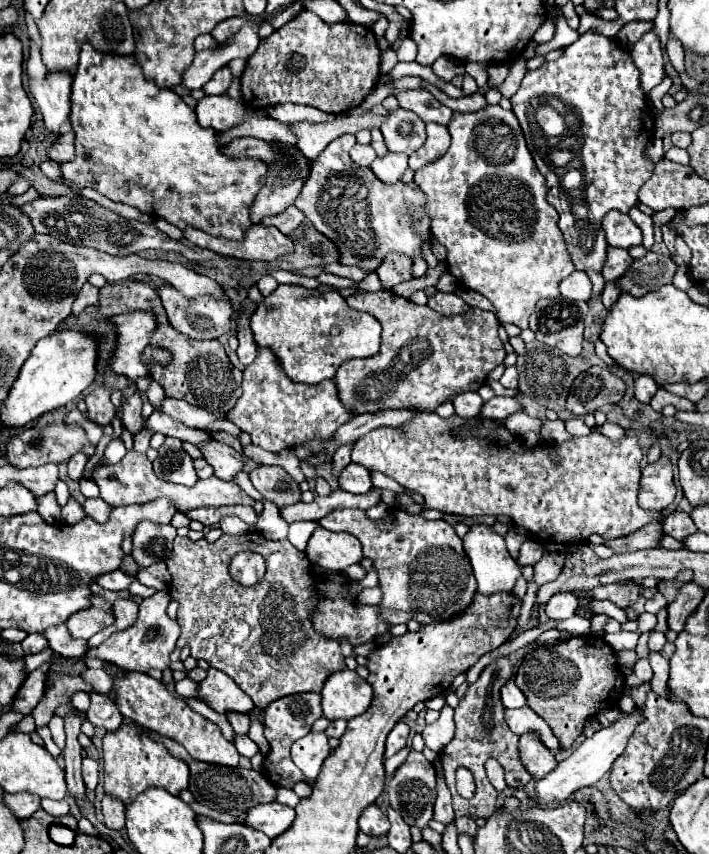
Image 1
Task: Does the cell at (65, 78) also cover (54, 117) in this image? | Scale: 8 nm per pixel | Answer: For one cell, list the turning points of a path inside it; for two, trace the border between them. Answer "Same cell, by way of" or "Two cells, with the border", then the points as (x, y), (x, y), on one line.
Same cell, by way of (58, 114)

